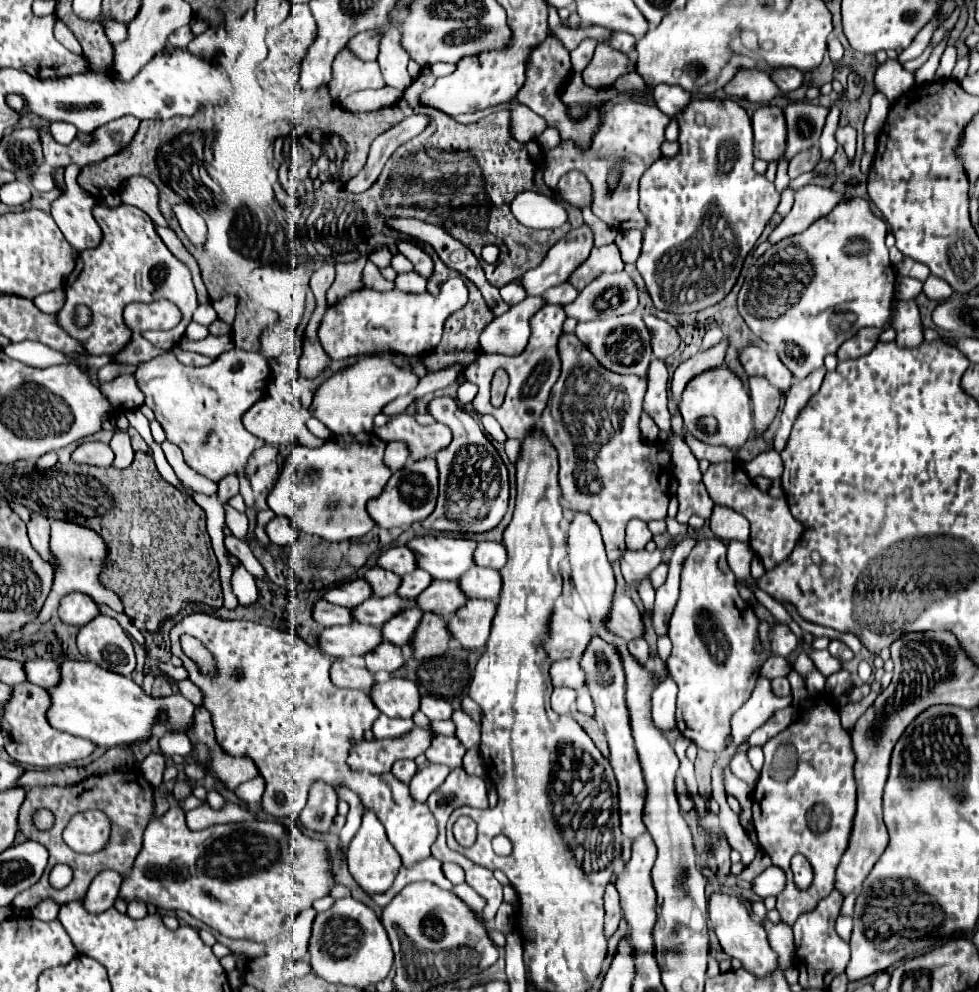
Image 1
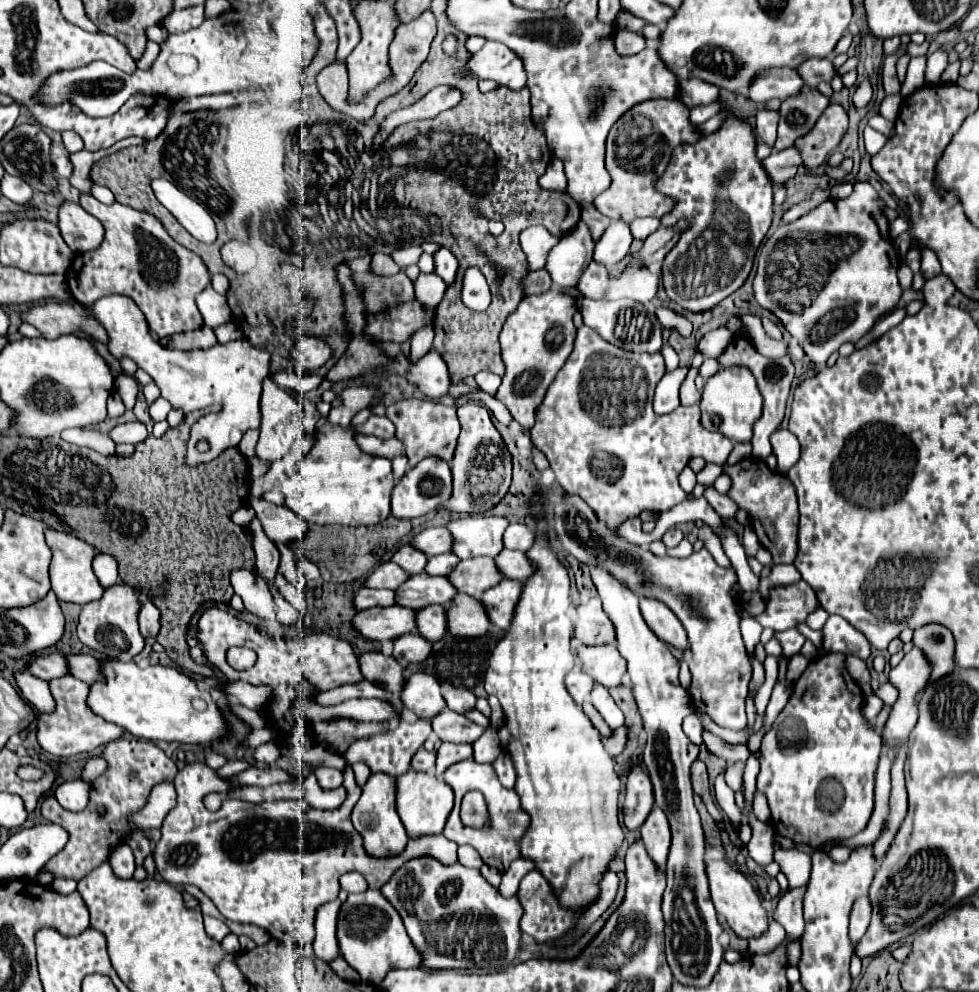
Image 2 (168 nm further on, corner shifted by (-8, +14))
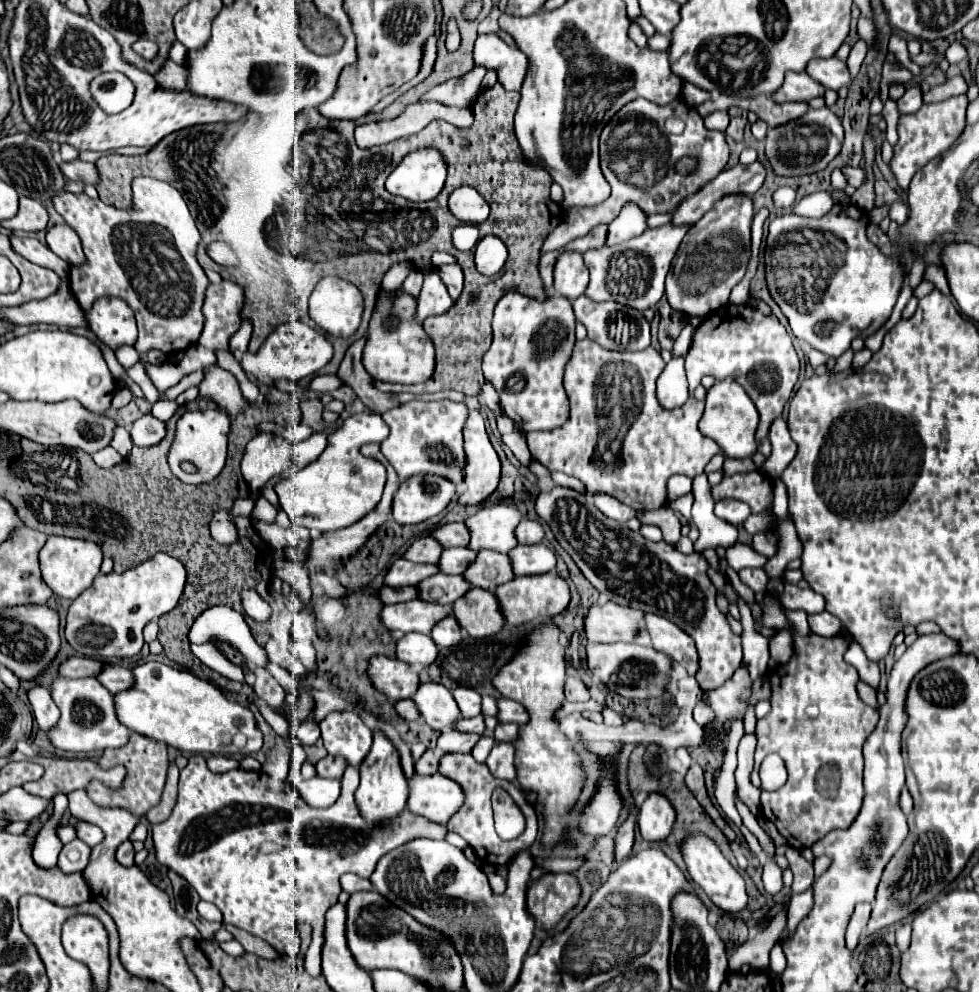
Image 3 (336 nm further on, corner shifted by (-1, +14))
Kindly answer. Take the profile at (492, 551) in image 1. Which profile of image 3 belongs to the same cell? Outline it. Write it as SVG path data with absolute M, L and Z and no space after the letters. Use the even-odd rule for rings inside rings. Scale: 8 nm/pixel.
M522 520L516 528L516 538L520 544L538 544L544 538L544 528L536 520Z

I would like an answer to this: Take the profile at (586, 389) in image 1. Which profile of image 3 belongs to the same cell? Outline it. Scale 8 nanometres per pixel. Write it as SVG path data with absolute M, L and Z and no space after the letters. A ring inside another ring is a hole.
M590 338L578 340L564 372L564 388L570 398L570 420L552 432L528 432L526 440L530 454L548 470L560 470L582 480L590 496L606 492L636 512L662 508L666 504L666 482L672 474L688 474L688 478L694 478L702 474L710 458L720 452L720 446L698 430L704 402L690 396L684 406L674 410L666 410L658 404L656 380L664 366L660 352L652 346L640 352L612 352Z

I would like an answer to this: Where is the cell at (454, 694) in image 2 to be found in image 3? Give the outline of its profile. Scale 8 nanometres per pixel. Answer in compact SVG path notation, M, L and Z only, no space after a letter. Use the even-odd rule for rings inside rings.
M456 688L454 698L456 698L464 718L474 718L474 716L478 716L482 712L482 708L480 708L482 696L476 690L472 690L472 688Z

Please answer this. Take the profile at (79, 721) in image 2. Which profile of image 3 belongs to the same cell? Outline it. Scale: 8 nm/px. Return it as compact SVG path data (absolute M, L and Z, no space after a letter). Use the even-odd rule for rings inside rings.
M58 678L52 684L52 698L62 712L58 726L48 732L50 742L56 748L70 752L92 752L120 748L128 742L130 730L122 726L122 722L118 722L118 716L114 714L114 694L110 694L110 690L106 690L96 678Z

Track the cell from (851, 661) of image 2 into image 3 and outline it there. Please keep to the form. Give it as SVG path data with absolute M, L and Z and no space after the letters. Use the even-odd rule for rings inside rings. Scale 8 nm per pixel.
M864 682L858 684L858 690L860 690L860 698L862 698L868 706L872 706L872 708L878 712L878 710L880 710L880 704L878 704L878 700L876 700L876 690L870 688L870 686L864 684Z

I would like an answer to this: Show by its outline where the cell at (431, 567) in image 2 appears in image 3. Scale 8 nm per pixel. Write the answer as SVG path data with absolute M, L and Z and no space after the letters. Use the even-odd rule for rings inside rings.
M446 548L440 558L440 570L446 574L462 574L474 558L476 552L470 548Z

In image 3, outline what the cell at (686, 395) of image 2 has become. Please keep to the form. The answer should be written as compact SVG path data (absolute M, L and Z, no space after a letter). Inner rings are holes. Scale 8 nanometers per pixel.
M726 304L700 322L694 330L690 350L686 354L686 376L690 392L700 384L702 376L714 376L716 380L734 378L752 398L760 412L760 424L756 440L768 436L770 424L782 414L784 404L790 400L798 382L800 360L792 346L792 338L780 320L770 314L762 314L748 304Z

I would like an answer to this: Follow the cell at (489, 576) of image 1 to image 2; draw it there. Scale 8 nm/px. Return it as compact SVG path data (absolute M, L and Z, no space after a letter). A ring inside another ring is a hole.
M501 550L501 554L497 554L495 562L497 562L497 570L501 570L503 578L523 582L533 572L531 562L519 550Z

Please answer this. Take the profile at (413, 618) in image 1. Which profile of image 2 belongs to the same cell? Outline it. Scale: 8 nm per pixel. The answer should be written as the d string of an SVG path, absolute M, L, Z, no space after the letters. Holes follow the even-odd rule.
M425 606L425 610L417 610L417 632L429 642L437 642L447 634L445 622L443 606Z

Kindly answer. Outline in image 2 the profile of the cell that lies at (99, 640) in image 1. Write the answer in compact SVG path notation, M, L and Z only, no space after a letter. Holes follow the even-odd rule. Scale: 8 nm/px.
M115 584L115 586L107 588L101 600L95 600L95 602L89 602L83 606L79 624L77 624L79 640L85 646L105 654L107 658L133 660L145 646L143 636L139 634L139 626L137 626L137 610L139 610L137 602L141 602L141 600L143 600L143 594L131 586Z

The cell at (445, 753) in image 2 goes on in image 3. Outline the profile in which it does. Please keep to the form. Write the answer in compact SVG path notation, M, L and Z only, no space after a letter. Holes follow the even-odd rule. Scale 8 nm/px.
M444 730L438 738L438 748L440 752L472 752L474 744L480 740L478 734L466 734L466 732L458 732L458 730Z

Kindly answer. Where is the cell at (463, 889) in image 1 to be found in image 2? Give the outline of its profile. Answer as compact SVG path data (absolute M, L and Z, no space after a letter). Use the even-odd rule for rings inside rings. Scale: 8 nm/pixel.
M481 866L481 870L479 870L481 874L483 874L483 878L491 884L491 886L499 886L499 882L501 882L501 872L497 870L497 868L489 868L489 866Z

